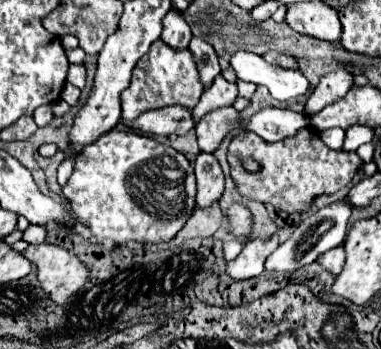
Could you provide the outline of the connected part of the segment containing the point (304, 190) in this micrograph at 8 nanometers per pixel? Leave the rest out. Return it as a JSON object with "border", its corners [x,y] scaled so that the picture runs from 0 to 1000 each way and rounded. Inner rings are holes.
{"border":[[[795,367],[774,390],[732,407],[696,407],[664,378],[627,378],[606,395],[596,424],[596,464],[606,476],[606,504],[638,562],[711,585],[722,602],[748,613],[806,607],[827,562],[879,556],[911,539],[953,470],[942,447],[906,447],[906,436],[858,424],[816,367]],[[643,447],[675,453],[690,470],[690,487],[675,499],[633,487],[633,453]]]}

